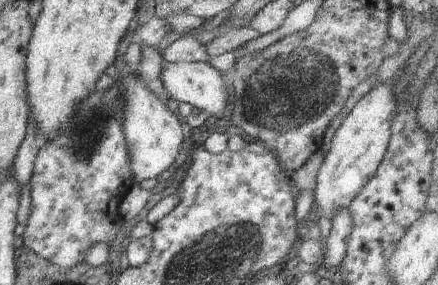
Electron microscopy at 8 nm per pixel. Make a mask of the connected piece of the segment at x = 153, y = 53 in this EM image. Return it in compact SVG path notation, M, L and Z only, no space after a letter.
M144 43L140 44L140 46L142 56L141 63L137 68L138 75L142 77L148 88L151 88L152 92L155 92L156 96L160 97L160 100L166 102L170 96L160 78L161 68L166 60L160 55L157 48Z

